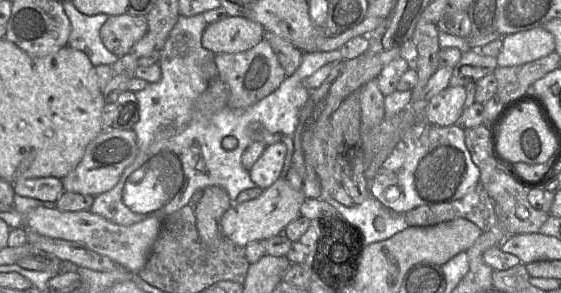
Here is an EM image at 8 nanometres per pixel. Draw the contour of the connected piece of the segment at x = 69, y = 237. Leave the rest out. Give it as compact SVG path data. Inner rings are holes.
M40 205L30 210L25 228L40 235L84 244L94 252L106 256L126 270L139 273L145 266L152 246L163 228L164 218L148 217L129 226L122 226L90 211L61 211L56 206Z

